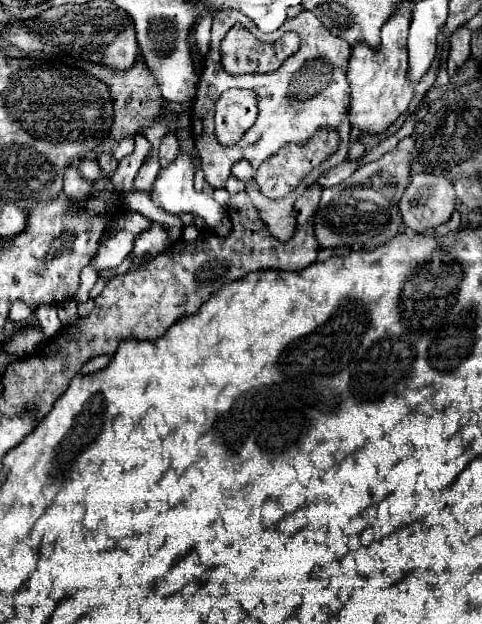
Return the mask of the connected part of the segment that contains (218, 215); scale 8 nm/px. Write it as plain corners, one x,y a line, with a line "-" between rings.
178,152
178,158
176,158
168,168
162,168
162,170
160,170
160,174
158,174
156,182
154,182
154,188
152,188
152,192
150,192
152,202
154,202
156,206
160,206
164,212
174,214
174,216
178,216
178,214
182,214
182,212
192,212
192,214
204,218
206,228
210,228
210,232
214,232
216,236
226,236
226,234
230,234
232,222
230,222
230,218
228,218
228,212
226,212
212,196
208,196
208,194
204,194
204,192
196,192
194,186
192,186
192,180
194,180
192,162
190,162
190,158
188,158
186,154

